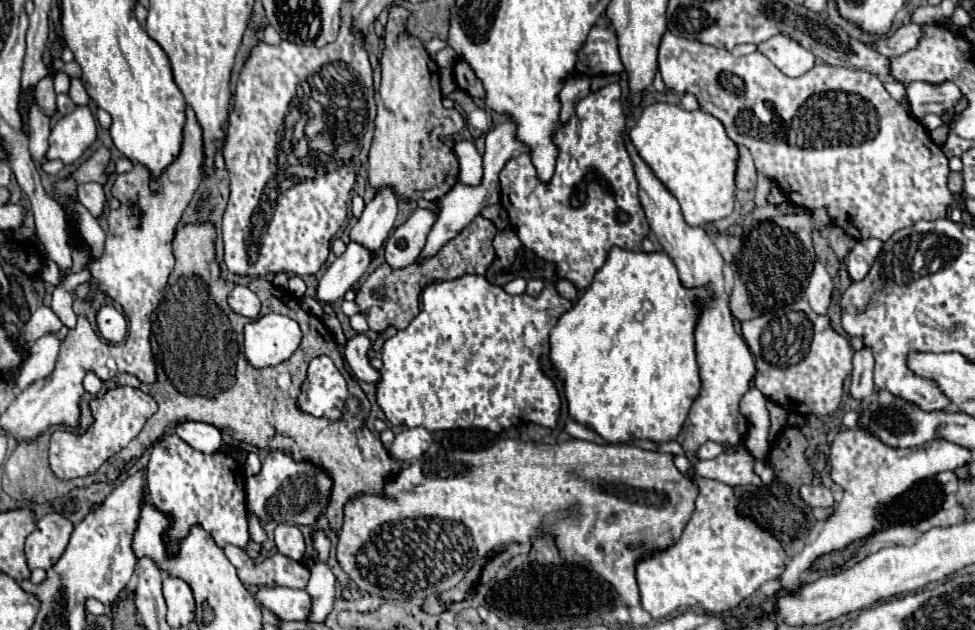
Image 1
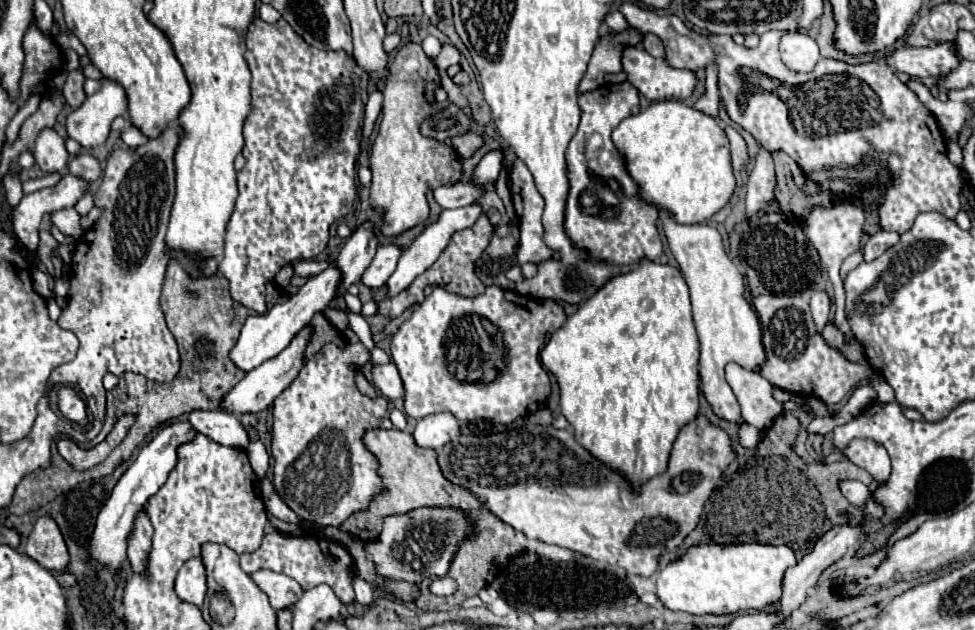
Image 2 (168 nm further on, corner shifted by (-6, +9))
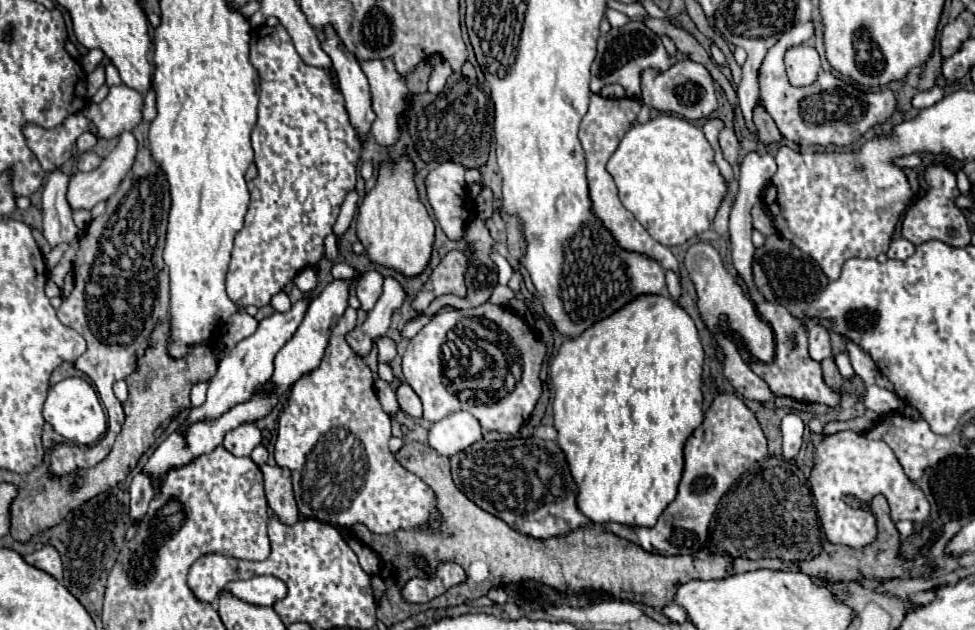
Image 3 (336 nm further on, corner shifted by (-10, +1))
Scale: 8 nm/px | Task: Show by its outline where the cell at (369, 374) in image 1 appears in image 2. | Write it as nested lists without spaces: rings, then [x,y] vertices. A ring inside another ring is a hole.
[[[392,362],[390,364],[372,364],[370,372],[372,372],[372,384],[380,390],[382,396],[392,398],[392,400],[398,400],[404,396],[400,374]]]

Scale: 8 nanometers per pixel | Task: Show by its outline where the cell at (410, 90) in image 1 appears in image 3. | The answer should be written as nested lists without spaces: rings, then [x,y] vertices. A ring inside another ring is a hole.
[[[406,156],[394,166],[382,166],[378,182],[364,196],[356,218],[356,236],[366,250],[366,258],[408,278],[420,276],[426,270],[434,244],[434,222],[418,198],[412,172],[414,164]]]

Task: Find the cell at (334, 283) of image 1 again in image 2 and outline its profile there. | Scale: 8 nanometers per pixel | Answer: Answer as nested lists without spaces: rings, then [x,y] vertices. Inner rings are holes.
[[[330,262],[330,266],[324,272],[308,278],[308,282],[298,290],[298,294],[292,296],[290,300],[286,300],[284,304],[276,304],[264,316],[262,314],[248,316],[248,320],[242,326],[238,342],[236,342],[234,350],[230,352],[232,362],[238,368],[250,372],[256,366],[260,366],[262,362],[278,356],[278,352],[284,352],[290,346],[290,340],[294,340],[294,336],[310,324],[312,316],[330,306],[330,302],[334,298],[334,288],[338,288],[338,280],[342,280],[342,272],[338,272],[338,264]]]

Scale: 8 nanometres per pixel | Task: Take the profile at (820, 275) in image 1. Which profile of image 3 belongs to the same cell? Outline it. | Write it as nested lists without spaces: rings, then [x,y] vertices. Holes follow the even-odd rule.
[[[812,324],[808,332],[808,352],[810,358],[816,362],[822,362],[824,358],[832,356],[830,350],[830,334],[822,324]]]

